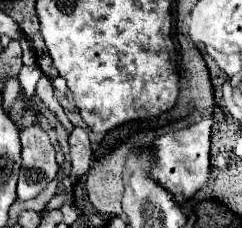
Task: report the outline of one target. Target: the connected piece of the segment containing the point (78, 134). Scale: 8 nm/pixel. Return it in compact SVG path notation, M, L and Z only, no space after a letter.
M74 128L68 138L68 146L70 146L70 180L74 184L76 174L88 174L90 170L92 150L88 142L88 132L84 128Z

